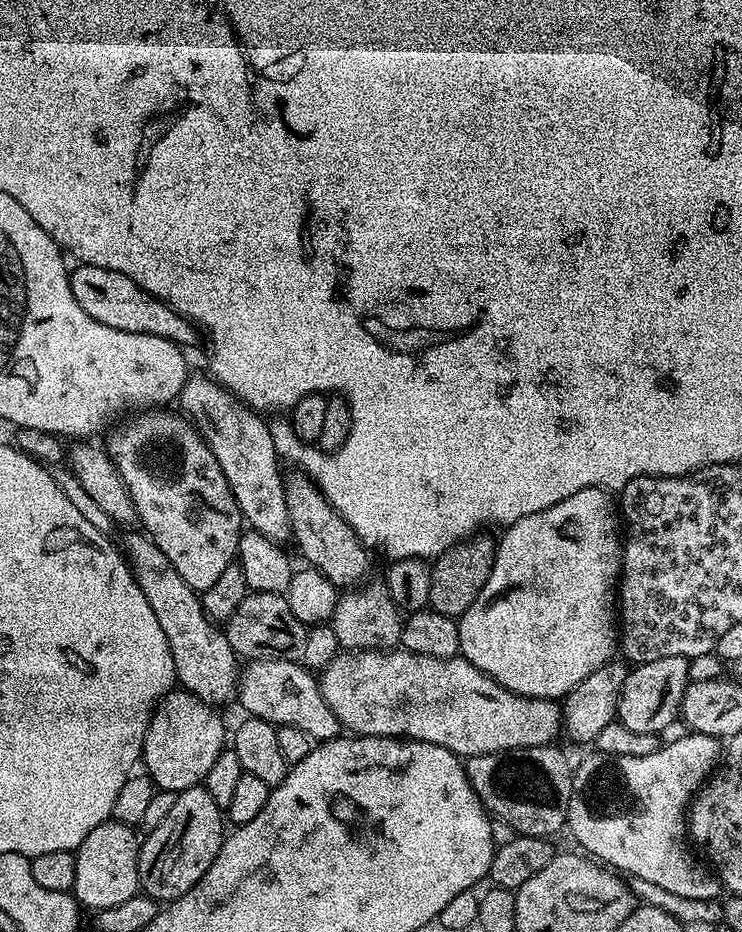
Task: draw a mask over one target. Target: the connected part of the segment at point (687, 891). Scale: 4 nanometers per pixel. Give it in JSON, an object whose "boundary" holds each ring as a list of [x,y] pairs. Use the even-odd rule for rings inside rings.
{"boundary":[[[687,735],[669,744],[667,741],[650,754],[591,754],[580,765],[576,764],[572,773],[572,797],[569,800],[566,828],[568,832],[572,831],[573,838],[585,848],[581,849],[589,857],[625,877],[644,878],[679,897],[715,901],[721,895],[722,885],[709,869],[708,873],[692,857],[693,849],[686,839],[686,809],[717,767],[722,756],[722,744],[714,736]]]}

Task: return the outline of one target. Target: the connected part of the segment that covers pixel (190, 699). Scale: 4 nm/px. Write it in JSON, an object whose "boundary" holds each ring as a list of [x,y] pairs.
{"boundary":[[[172,690],[152,713],[146,730],[142,768],[162,792],[184,792],[195,788],[210,774],[214,758],[225,751],[224,720],[211,704],[202,702],[193,692]]]}

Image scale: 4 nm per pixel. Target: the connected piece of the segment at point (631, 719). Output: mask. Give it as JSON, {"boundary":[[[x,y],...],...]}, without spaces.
{"boundary":[[[658,658],[658,662],[635,665],[624,683],[616,720],[626,730],[634,730],[634,734],[663,733],[663,728],[670,727],[672,719],[680,716],[680,703],[689,683],[688,661],[684,658]]]}

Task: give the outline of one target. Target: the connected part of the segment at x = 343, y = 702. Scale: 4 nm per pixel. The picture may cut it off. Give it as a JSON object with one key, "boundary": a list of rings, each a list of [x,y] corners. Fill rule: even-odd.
{"boundary":[[[344,650],[326,665],[323,672],[319,673],[318,679],[322,690],[322,698],[326,698],[326,706],[330,706],[330,710],[334,710],[341,729],[357,736],[394,736],[409,740],[421,740],[422,742],[442,746],[458,757],[467,758],[476,755],[493,755],[495,752],[514,751],[519,748],[551,745],[556,740],[554,739],[555,736],[559,737],[562,732],[562,708],[557,701],[535,700],[534,698],[514,694],[501,686],[492,676],[487,676],[485,672],[478,670],[469,660],[464,659],[459,654],[451,656],[448,660],[439,660],[438,658],[430,658],[429,656],[403,650],[376,650],[373,652],[368,650]]]}

